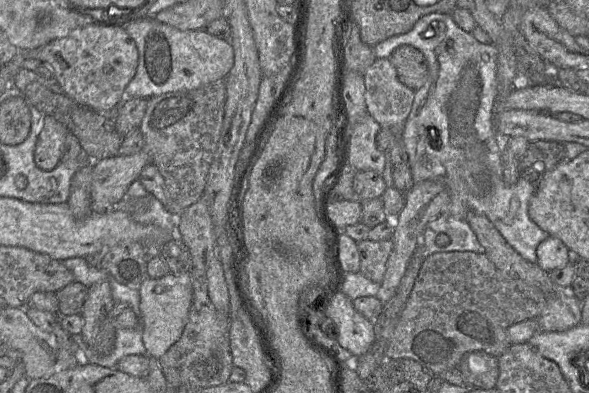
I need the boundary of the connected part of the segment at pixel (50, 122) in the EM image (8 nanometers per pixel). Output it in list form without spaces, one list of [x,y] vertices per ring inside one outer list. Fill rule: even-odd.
[[[44,115],[43,127],[34,151],[34,161],[38,168],[51,171],[59,165],[68,132],[68,127],[60,119]]]

